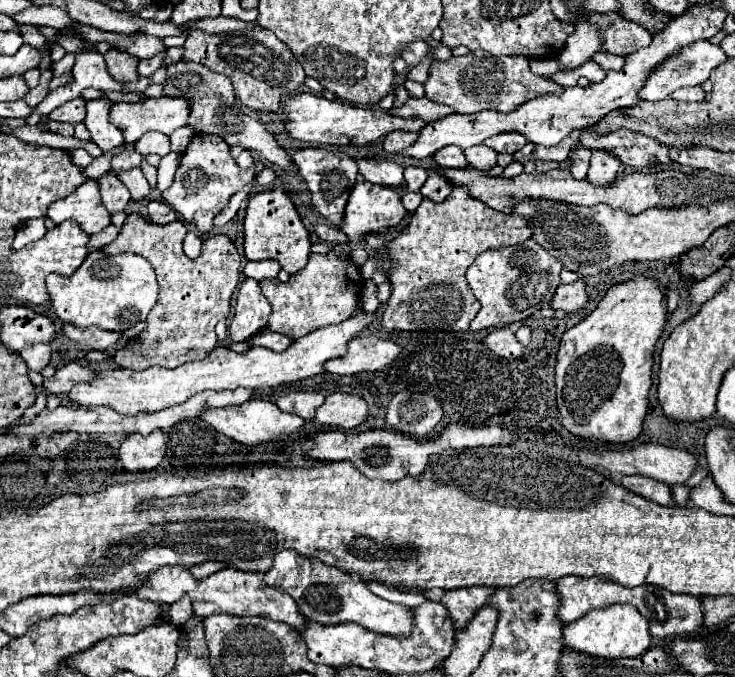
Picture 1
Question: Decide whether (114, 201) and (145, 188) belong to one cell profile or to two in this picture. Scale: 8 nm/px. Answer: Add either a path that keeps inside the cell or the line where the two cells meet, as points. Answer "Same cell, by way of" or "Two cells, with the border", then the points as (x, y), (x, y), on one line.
Two cells, with the border (117, 174), (118, 178), (124, 183), (126, 187), (128, 187), (128, 191), (131, 195), (131, 203)

